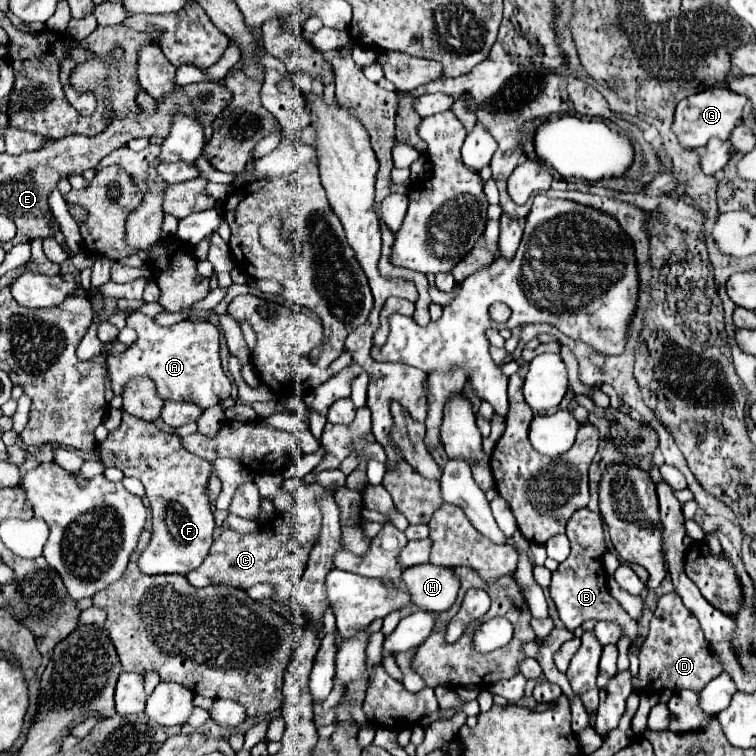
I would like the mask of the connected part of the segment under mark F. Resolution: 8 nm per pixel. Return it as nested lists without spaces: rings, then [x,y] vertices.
[[[122,411],[122,425],[108,433],[100,443],[100,459],[106,467],[118,467],[126,477],[136,477],[146,489],[152,507],[152,539],[138,557],[138,569],[148,575],[178,573],[186,575],[202,565],[212,545],[214,515],[206,497],[206,481],[210,479],[212,465],[186,451],[180,437],[164,433],[150,421],[142,421]]]

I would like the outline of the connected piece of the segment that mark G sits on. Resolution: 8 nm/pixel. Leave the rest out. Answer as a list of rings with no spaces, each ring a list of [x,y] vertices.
[[[724,87],[706,89],[702,93],[696,93],[696,95],[682,99],[676,107],[676,115],[674,115],[674,123],[672,123],[672,131],[678,137],[678,143],[684,149],[702,149],[712,137],[728,139],[732,129],[740,121],[740,113],[742,113],[746,101],[748,99],[744,95],[738,95],[738,93],[724,89]]]

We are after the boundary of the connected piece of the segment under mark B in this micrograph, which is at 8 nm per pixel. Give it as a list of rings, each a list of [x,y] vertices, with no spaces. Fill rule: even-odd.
[[[578,509],[566,525],[566,535],[570,539],[572,553],[552,573],[552,583],[550,583],[550,597],[556,603],[562,623],[566,625],[566,629],[574,631],[576,625],[580,625],[582,621],[588,621],[588,619],[614,621],[616,625],[620,625],[622,635],[628,637],[634,645],[638,639],[638,625],[624,611],[624,607],[610,595],[610,589],[608,589],[608,575],[602,565],[602,555],[606,553],[606,543],[604,543],[600,515],[592,513],[588,509]]]

